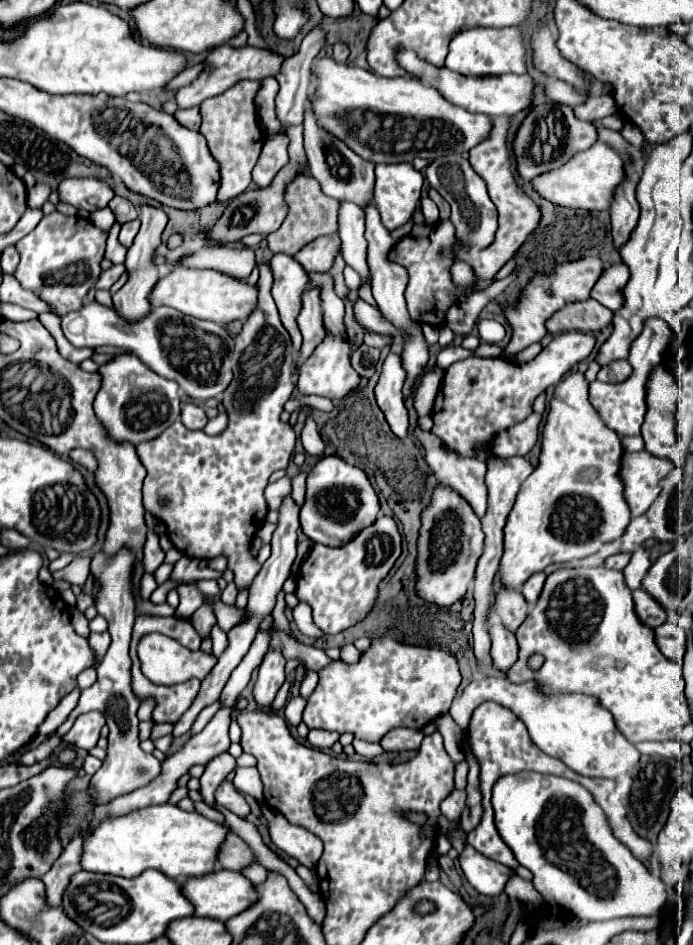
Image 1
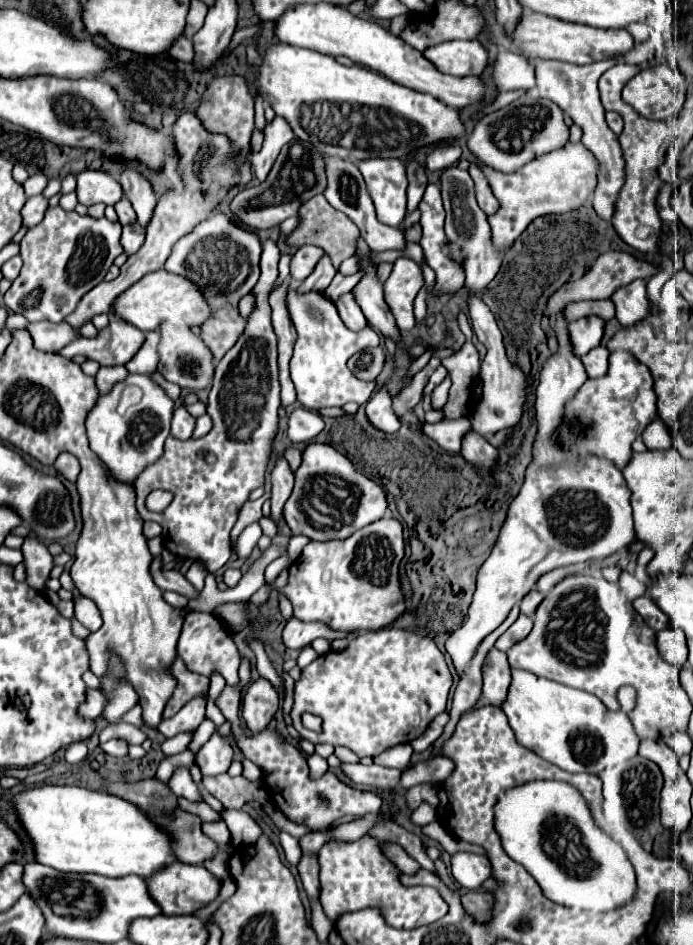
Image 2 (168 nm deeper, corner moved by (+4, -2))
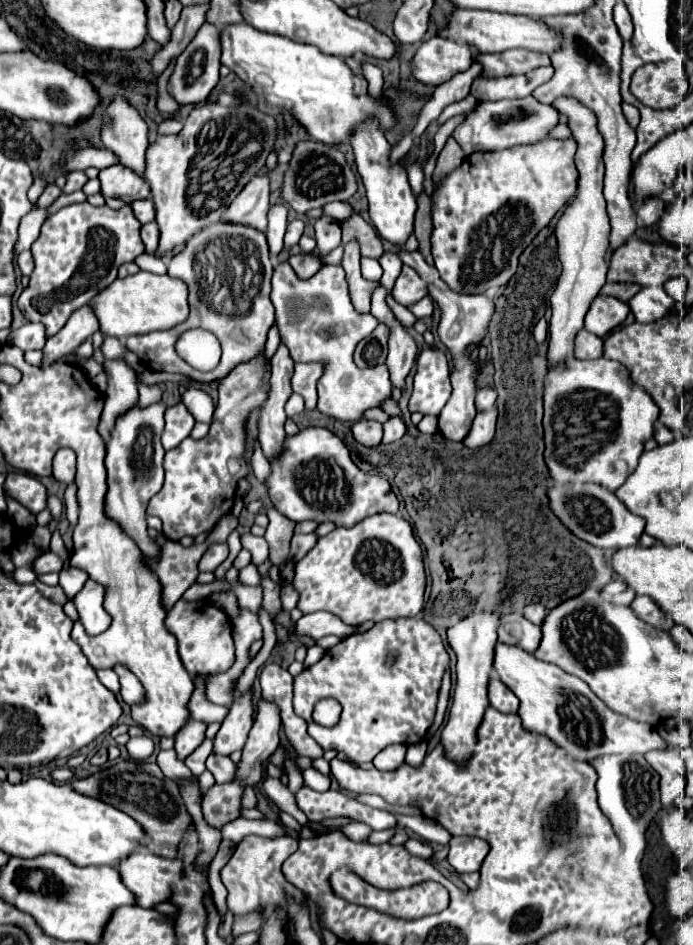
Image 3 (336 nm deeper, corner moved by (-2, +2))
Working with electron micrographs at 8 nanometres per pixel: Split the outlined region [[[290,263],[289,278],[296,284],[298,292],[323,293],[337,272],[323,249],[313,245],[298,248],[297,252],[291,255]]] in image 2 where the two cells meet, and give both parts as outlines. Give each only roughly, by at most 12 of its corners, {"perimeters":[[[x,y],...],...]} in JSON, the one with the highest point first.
{"perimeters":[[[304,245],[291,255],[291,282],[307,278],[324,254]],[[324,254],[311,274],[297,283],[298,292],[323,293],[336,272]]]}

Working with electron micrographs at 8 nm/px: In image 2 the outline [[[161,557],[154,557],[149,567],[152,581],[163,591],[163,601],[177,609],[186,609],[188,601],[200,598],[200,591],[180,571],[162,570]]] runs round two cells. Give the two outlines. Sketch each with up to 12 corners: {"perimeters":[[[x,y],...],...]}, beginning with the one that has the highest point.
{"perimeters":[[[161,557],[149,569],[162,591],[177,592],[188,601],[200,598],[180,571],[162,570]],[[163,591],[163,601],[177,609],[186,609],[188,598]]]}

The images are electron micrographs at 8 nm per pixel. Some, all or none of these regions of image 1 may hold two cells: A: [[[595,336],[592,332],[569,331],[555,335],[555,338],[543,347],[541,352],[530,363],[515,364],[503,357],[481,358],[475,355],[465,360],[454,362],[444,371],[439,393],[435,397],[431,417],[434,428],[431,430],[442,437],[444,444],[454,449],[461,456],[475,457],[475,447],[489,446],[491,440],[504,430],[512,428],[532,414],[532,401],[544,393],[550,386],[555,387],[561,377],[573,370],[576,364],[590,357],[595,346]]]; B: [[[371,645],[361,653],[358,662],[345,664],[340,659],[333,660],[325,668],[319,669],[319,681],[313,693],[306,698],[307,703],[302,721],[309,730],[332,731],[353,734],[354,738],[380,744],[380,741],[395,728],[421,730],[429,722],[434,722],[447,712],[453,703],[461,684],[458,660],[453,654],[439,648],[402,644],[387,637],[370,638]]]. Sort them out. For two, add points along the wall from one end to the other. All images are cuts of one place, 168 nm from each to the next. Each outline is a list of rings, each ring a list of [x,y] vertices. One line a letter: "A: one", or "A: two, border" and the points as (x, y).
A: one
B: one

